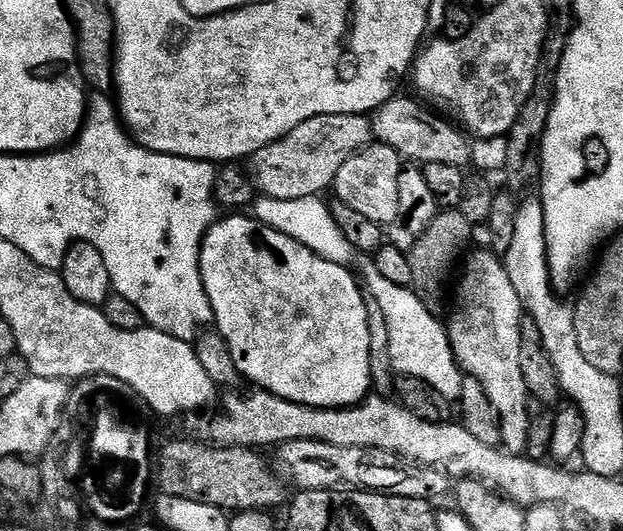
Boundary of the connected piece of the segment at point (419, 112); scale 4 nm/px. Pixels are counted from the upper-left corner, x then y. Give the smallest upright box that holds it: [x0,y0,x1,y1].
[373,97,473,168]

